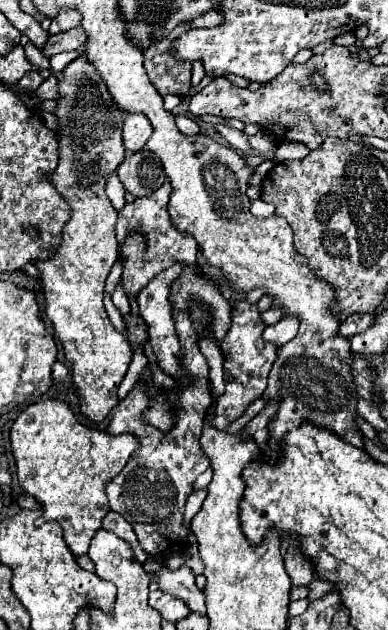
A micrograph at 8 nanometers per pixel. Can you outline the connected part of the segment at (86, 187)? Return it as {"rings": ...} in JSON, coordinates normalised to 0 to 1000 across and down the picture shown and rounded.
{"rings":[[[206,89],[165,108],[144,184],[160,213],[149,216],[155,257],[134,276],[134,289],[180,324],[186,346],[160,365],[160,390],[134,410],[93,416],[93,425],[108,435],[119,502],[160,543],[165,568],[186,578],[186,606],[206,632],[206,657],[237,670],[263,670],[304,641],[299,622],[340,575],[330,540],[284,514],[263,483],[273,438],[304,413],[304,384],[294,371],[304,337],[284,324],[268,292],[278,276],[320,254],[320,178],[299,175],[273,133],[258,127],[227,92]]]}

